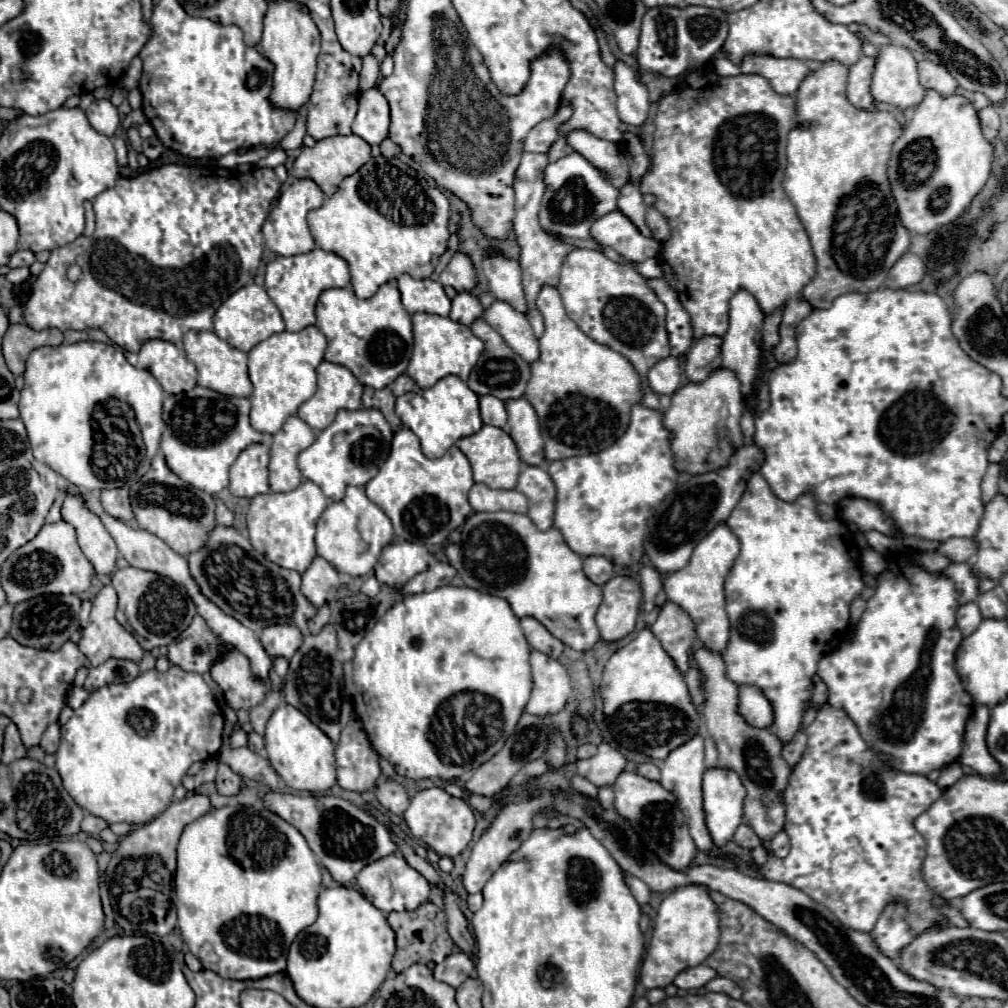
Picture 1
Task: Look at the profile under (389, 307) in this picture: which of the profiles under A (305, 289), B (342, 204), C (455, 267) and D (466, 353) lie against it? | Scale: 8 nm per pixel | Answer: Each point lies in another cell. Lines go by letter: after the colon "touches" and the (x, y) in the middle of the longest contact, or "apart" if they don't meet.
A: touches (319, 296)
B: touches (370, 296)
C: apart
D: touches (412, 342)

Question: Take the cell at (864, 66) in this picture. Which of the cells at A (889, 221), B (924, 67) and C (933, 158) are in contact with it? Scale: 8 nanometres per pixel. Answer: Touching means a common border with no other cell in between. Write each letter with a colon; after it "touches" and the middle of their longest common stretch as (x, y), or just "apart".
A: touches (849, 100)
B: apart
C: apart

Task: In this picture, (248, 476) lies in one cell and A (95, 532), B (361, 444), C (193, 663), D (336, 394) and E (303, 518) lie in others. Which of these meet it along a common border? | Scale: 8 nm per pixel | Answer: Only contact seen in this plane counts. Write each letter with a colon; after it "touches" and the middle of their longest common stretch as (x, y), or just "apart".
A: apart
B: apart
C: apart
D: apart
E: touches (259, 494)

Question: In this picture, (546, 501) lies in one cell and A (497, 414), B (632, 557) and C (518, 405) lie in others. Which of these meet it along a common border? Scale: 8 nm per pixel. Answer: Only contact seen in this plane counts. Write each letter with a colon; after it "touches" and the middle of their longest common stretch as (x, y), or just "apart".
A: apart
B: touches (555, 492)
C: touches (533, 465)

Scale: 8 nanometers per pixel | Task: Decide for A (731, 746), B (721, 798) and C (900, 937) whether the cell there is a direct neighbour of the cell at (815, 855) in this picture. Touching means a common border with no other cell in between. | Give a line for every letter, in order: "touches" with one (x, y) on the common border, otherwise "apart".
A: touches (784, 800)
B: apart
C: touches (905, 916)

